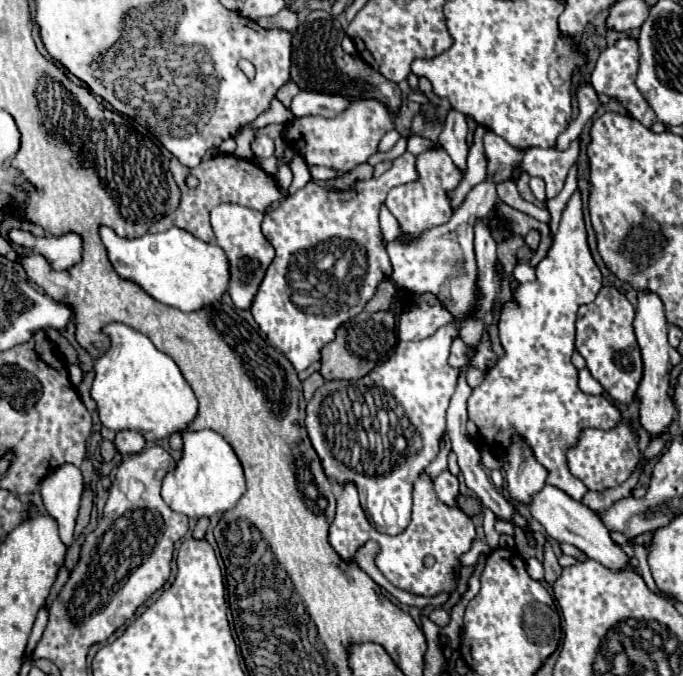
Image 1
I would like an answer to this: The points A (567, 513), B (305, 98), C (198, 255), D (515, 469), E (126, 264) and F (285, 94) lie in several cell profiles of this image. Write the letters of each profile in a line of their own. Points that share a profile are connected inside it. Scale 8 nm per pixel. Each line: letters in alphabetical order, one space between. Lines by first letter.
A
B
C E
D
F

